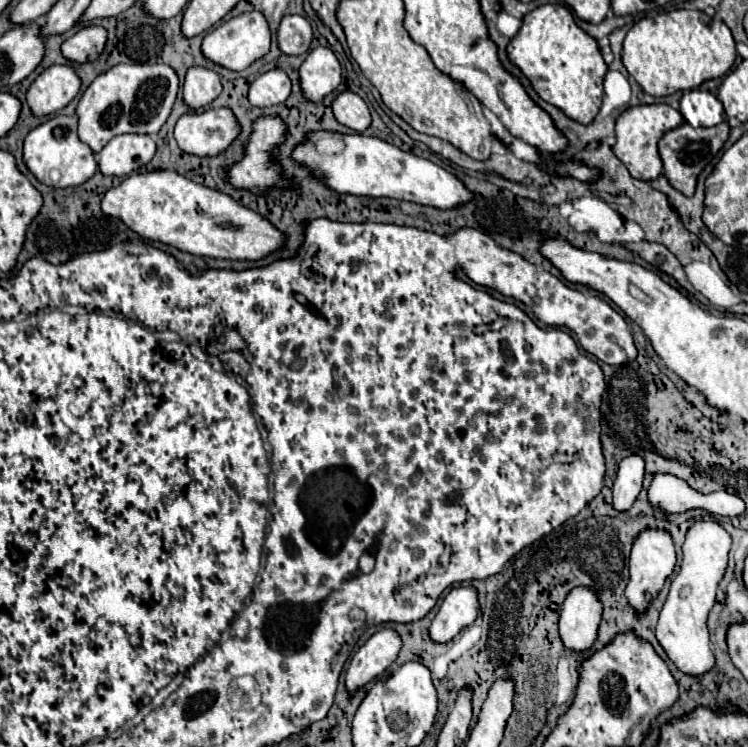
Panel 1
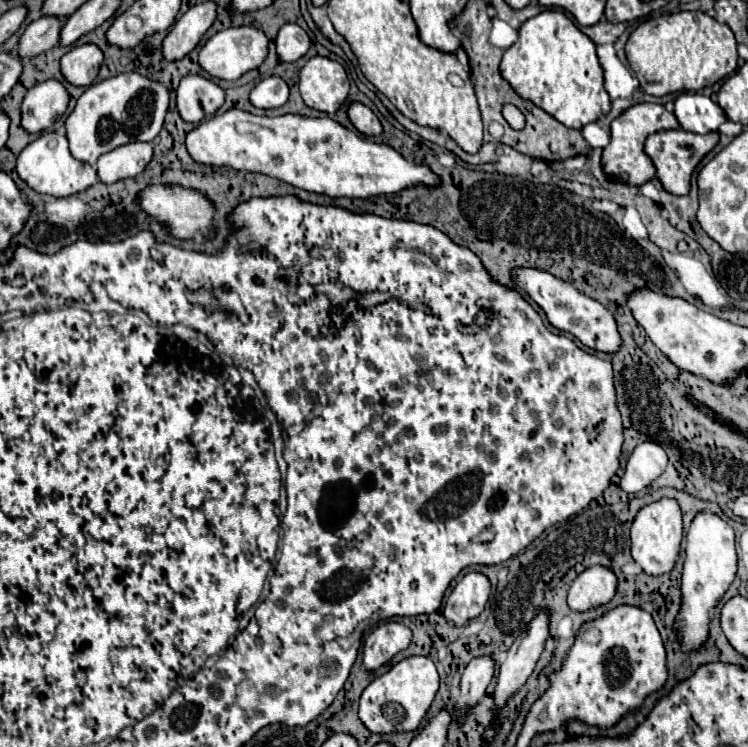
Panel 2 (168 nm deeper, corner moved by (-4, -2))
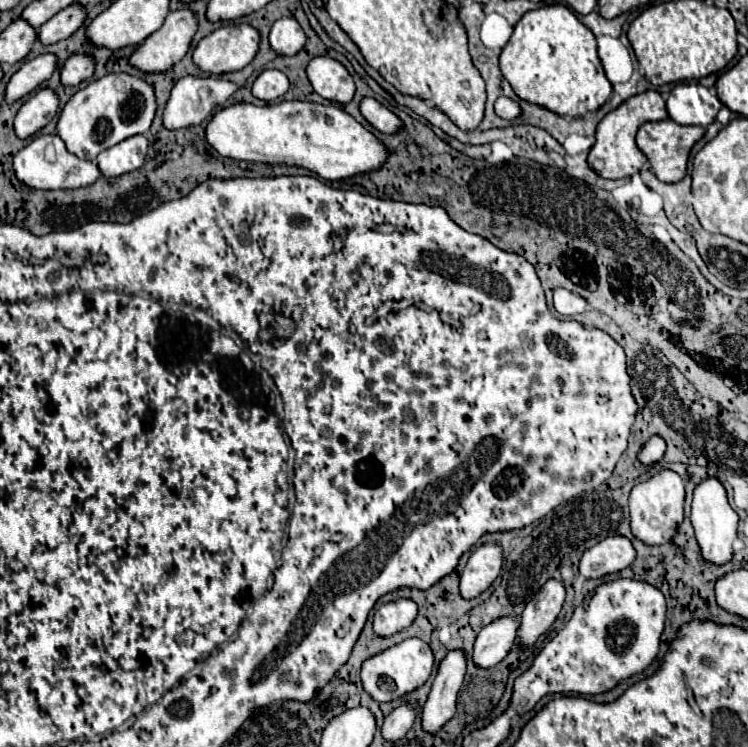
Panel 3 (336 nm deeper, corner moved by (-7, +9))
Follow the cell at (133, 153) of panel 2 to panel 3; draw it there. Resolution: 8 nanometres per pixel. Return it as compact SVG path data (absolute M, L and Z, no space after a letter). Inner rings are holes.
M139 134L123 140L123 144L115 144L115 148L107 148L97 156L97 164L103 176L121 176L133 172L143 166L147 156L149 140Z

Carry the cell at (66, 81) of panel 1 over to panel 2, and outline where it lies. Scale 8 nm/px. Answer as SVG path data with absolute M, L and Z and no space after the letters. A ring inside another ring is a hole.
M48 79L28 91L22 103L22 127L28 133L40 133L54 125L68 107L68 93L62 83Z

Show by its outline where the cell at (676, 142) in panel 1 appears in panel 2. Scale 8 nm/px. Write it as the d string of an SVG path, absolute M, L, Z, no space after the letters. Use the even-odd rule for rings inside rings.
M672 129L672 131L658 131L648 135L644 143L644 151L652 159L656 167L656 177L660 179L662 187L672 195L686 195L690 191L690 177L694 167L716 143L718 143L718 133L698 135L698 133L688 133L682 129Z

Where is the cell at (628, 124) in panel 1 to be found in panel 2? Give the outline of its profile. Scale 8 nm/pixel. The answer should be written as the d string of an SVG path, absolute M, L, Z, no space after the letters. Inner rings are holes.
M658 103L632 105L622 115L618 115L610 125L610 143L608 143L608 147L604 147L602 159L600 159L604 173L622 183L626 179L628 185L636 185L636 187L650 181L656 175L656 167L652 167L652 161L644 153L644 139L656 131L676 129L676 127L678 127L678 123L676 123L674 113L668 113L662 105L658 105Z

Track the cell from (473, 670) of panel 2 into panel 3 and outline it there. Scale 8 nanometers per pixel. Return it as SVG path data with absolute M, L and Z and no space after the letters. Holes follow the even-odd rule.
M499 618L493 624L485 626L475 640L473 650L473 664L477 668L491 668L497 666L513 648L517 620L515 618Z

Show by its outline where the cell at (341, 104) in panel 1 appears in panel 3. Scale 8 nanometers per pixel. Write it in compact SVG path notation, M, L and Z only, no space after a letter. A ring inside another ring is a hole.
M363 98L359 110L363 118L383 134L393 134L401 128L401 120L391 110L387 110L383 104L379 104L375 98Z

